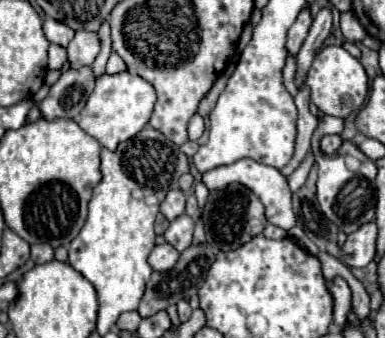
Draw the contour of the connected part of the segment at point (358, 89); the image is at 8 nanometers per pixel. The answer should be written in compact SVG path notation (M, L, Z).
M329 45L329 47L323 47L309 73L307 73L307 81L305 85L309 87L309 99L311 103L315 103L319 107L319 111L323 111L325 115L333 115L333 117L347 117L355 111L359 111L365 103L365 97L367 97L367 91L369 91L369 85L367 85L367 73L363 69L363 65L359 63L359 59L351 57L343 47L339 45Z

